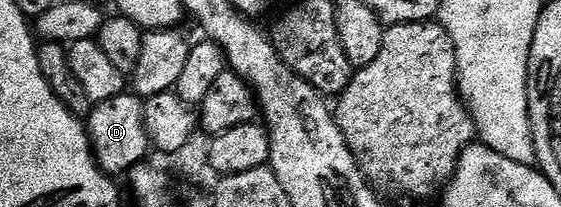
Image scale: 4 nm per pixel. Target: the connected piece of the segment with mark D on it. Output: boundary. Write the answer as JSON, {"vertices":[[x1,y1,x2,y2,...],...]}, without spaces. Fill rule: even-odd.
{"vertices":[[123,92,120,96,112,96,112,100,95,102,90,117,85,119,86,133,90,135,90,149,100,169,108,175,129,175,136,166,147,161,146,153,152,147,148,140,148,132,144,132,143,99,133,92]]}

